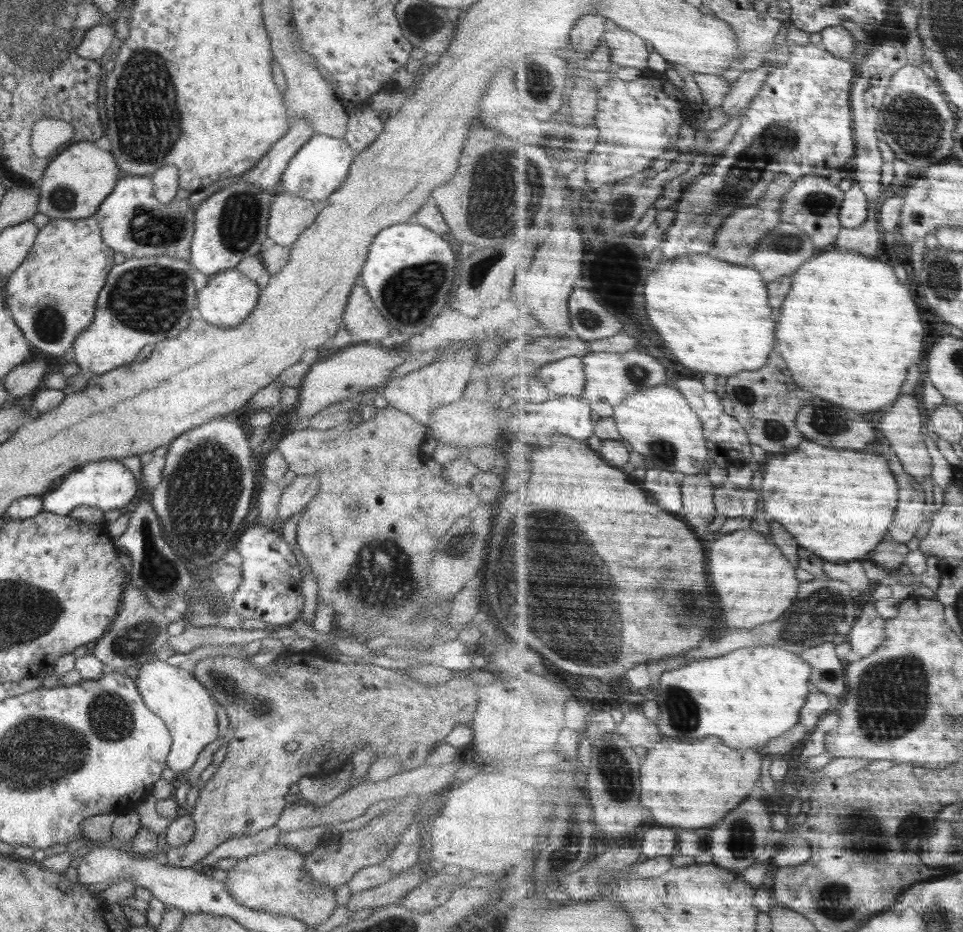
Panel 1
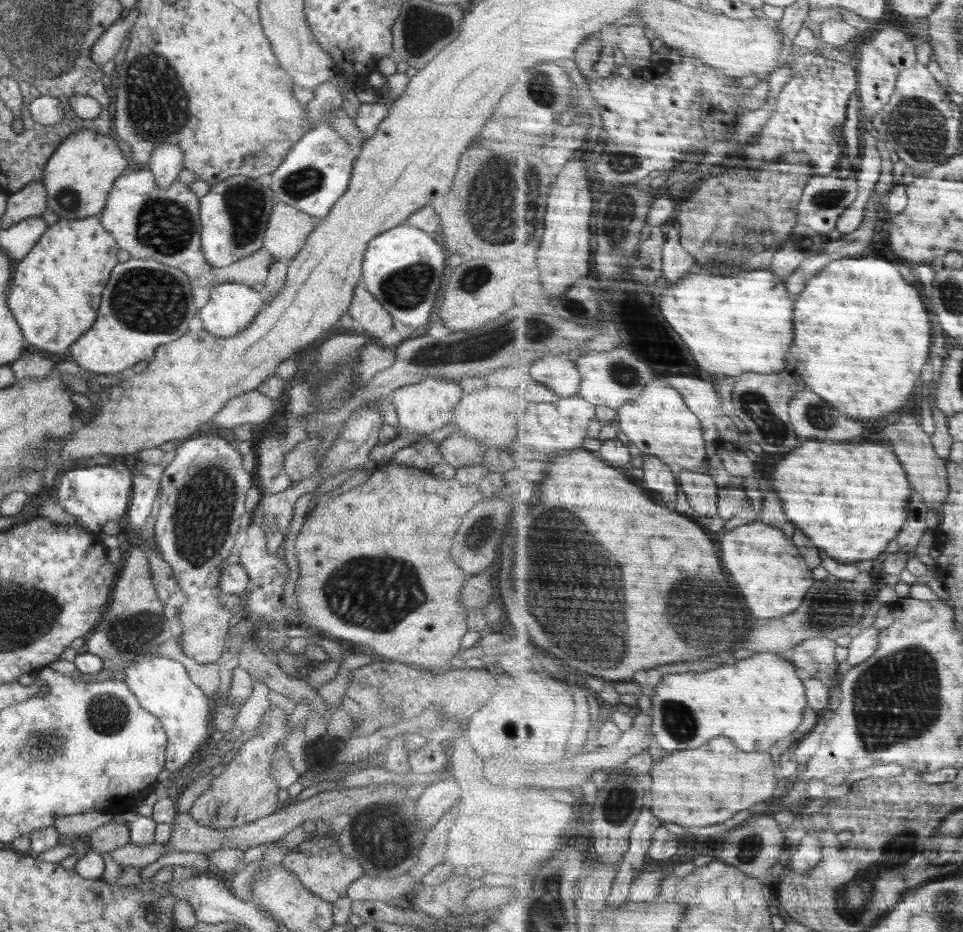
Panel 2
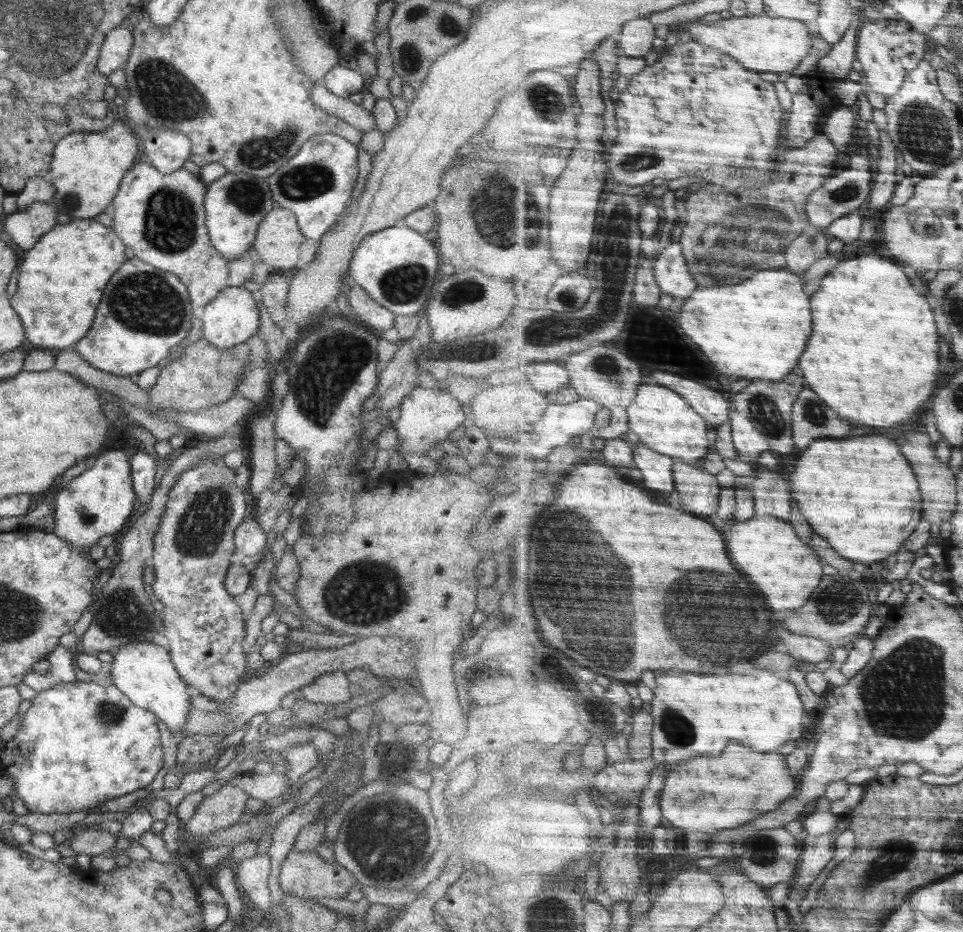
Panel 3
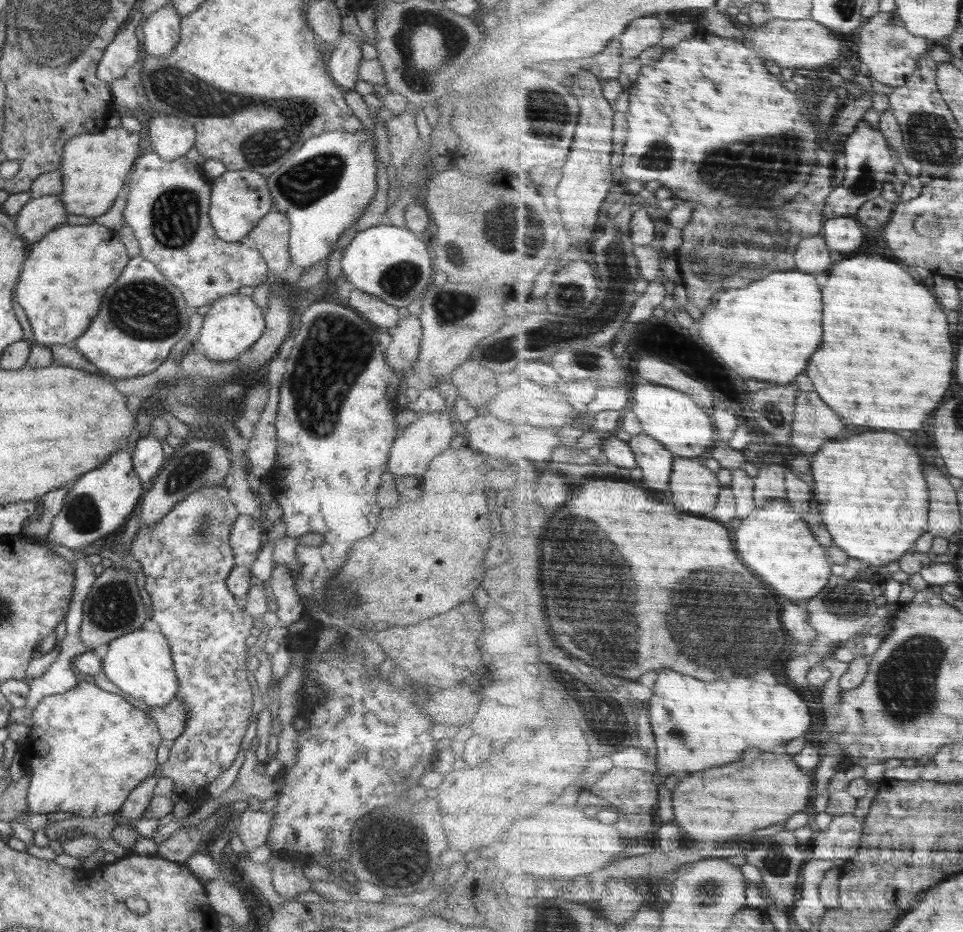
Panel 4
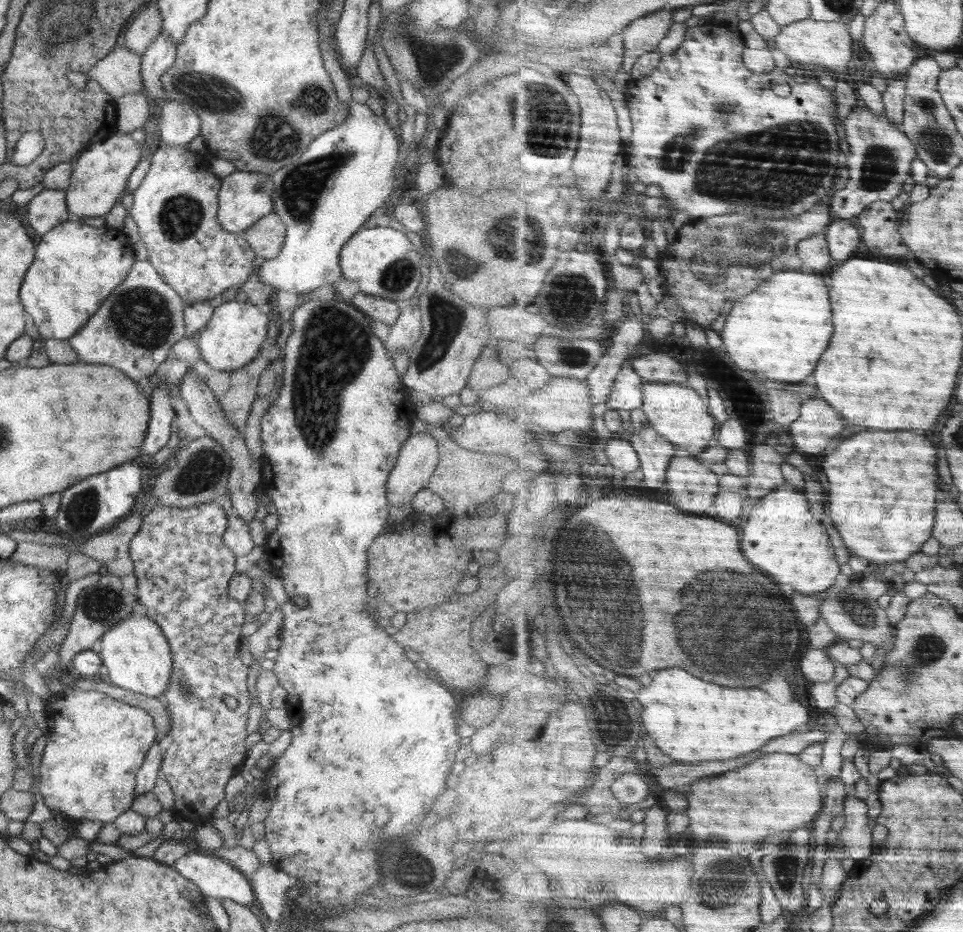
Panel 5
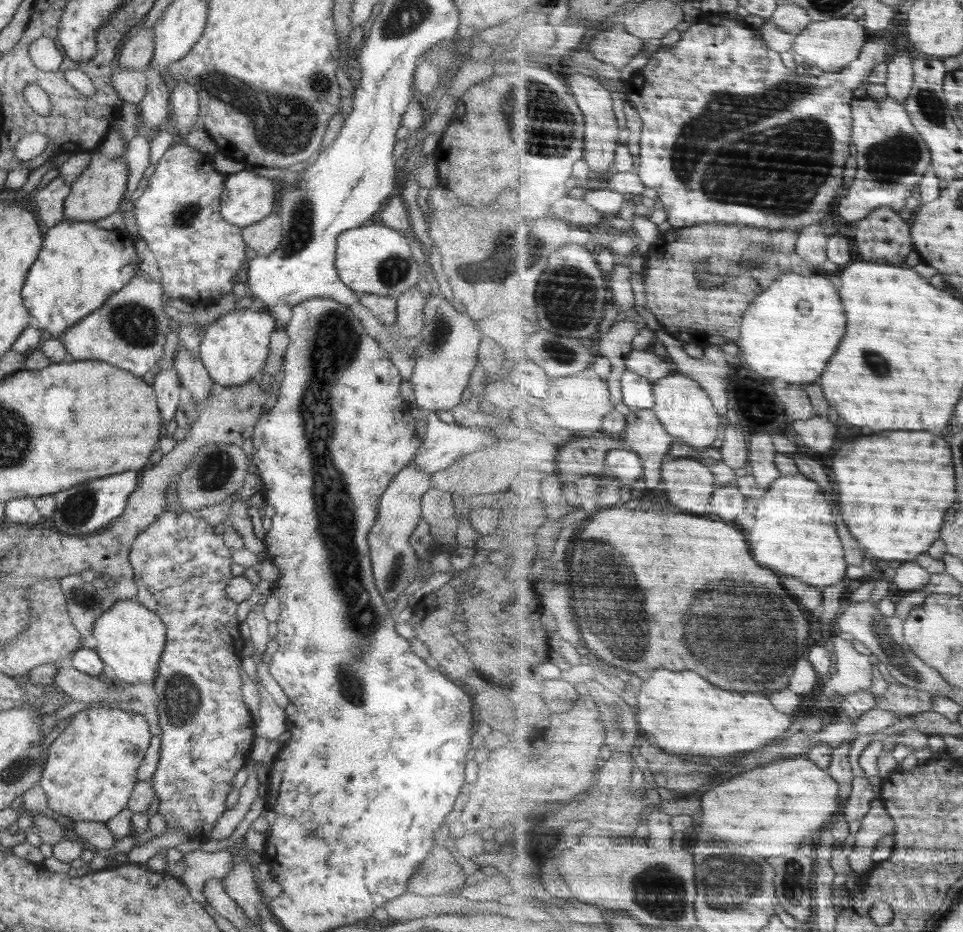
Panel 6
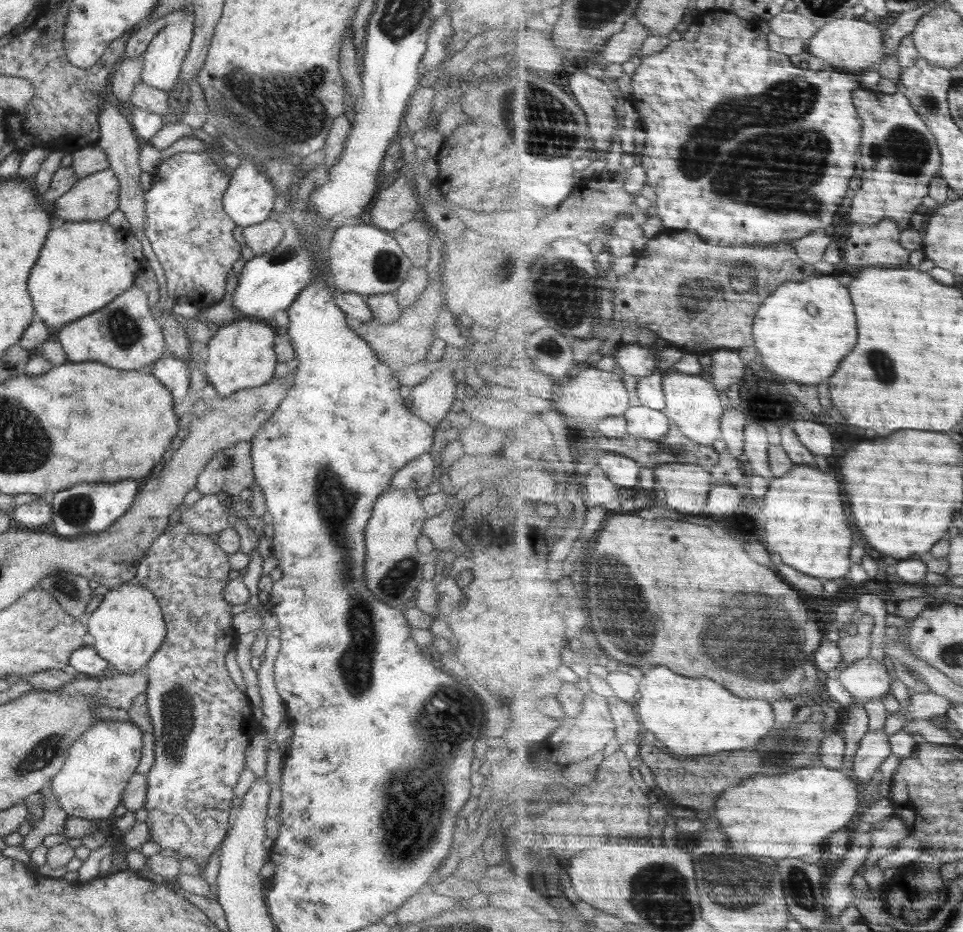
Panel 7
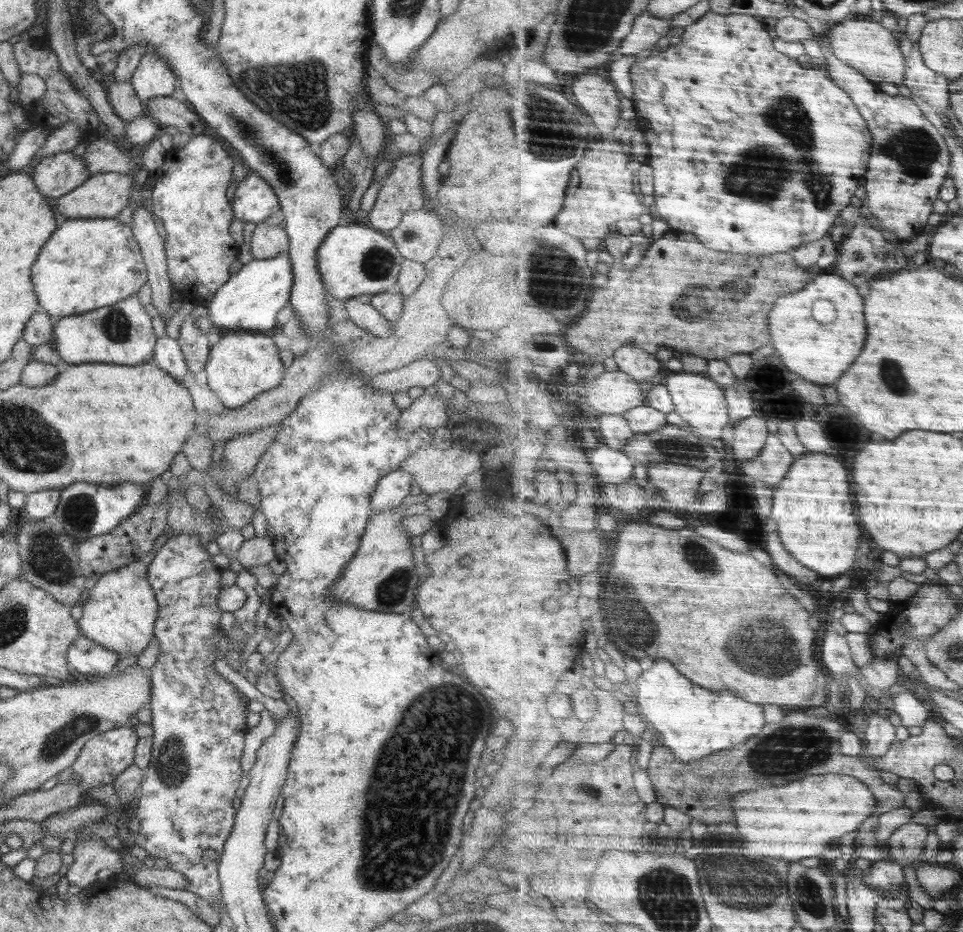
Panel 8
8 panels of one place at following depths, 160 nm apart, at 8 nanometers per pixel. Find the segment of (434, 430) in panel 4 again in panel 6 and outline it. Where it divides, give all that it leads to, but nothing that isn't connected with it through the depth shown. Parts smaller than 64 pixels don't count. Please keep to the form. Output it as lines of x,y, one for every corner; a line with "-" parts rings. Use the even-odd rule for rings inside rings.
413,459
404,470
393,475
387,490
380,498
377,517
374,526
368,532
367,541
375,585
387,603
397,600
417,576
419,560
412,548
410,535
423,517
421,499
431,487
431,475
421,470
420,466
416,466

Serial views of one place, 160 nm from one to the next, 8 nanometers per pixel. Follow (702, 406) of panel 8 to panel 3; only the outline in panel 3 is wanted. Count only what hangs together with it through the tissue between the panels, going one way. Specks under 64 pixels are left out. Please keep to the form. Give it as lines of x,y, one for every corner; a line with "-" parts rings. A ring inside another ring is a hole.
642,384
634,404
629,406
629,415
631,429
638,432
640,442
677,461
684,460
685,463
694,465
698,464
700,458
704,459
713,452
710,446
713,440
708,440
707,420
694,410
685,395
669,386

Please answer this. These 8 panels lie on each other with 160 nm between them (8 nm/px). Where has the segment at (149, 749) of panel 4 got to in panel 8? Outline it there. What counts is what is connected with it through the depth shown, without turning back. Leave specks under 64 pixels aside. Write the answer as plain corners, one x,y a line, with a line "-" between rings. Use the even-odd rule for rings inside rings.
129,726
106,731
86,742
82,747
78,759
74,761
74,765
71,767
73,770
72,778
76,778
79,782
81,793
84,796
81,798
81,803
93,800
88,797
87,790
104,784
112,784
118,774
122,774
126,771
126,768
134,764
135,746
138,740
137,732

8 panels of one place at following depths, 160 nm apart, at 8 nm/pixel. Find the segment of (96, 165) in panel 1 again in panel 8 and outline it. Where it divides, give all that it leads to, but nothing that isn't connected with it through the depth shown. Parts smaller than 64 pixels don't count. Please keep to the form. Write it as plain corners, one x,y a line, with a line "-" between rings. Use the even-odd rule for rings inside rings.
118,173
91,174
80,186
54,200
56,212
68,219
117,219
129,205
135,187
133,176

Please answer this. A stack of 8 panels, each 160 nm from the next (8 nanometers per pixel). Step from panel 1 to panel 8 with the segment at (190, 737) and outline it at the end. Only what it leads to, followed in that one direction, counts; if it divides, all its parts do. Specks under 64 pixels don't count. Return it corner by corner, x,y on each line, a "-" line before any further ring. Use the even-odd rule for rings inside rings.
150,551
128,566
103,574
90,590
88,600
81,605
82,616
77,620
79,629
119,658
138,656
154,637
159,602
147,577
153,556
154,552

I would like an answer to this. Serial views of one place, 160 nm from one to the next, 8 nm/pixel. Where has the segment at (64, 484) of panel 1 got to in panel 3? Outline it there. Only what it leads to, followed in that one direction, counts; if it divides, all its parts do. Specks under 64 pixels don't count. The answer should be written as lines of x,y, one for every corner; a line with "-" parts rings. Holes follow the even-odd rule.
110,450
102,454
90,470
72,478
72,482
68,482
66,488
58,490
52,531
64,542
69,542
70,546
75,546
81,552
90,555
90,547
102,536
113,535
126,524
126,520
131,519
136,504
129,459
120,450

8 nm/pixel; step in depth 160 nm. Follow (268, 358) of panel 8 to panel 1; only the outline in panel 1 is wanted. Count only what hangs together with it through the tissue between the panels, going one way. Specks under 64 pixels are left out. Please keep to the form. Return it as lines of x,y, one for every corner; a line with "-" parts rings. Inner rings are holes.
235,268
210,276
206,288
197,292
197,308
211,325
234,328
244,322
258,302
260,289
246,275

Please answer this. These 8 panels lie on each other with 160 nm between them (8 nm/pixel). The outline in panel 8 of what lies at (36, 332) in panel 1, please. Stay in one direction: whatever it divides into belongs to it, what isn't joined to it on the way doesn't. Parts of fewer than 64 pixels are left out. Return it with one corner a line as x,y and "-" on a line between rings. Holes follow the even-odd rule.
68,219
50,236
42,246
38,260
32,266
32,284
38,296
40,306
50,316
62,318
96,310
103,306
112,306
132,295
147,284
147,270
142,254
130,227
118,219

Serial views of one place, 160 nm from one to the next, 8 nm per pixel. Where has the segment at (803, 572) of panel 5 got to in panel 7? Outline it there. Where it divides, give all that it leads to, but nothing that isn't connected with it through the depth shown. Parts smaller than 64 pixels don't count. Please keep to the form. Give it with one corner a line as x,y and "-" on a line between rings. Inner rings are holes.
796,465
790,474
776,478
772,482
766,500
768,500
766,502
766,516
768,516
766,532
768,532
768,548
770,550
774,548
774,552
780,554
780,558
786,564
790,564
806,574
828,581
848,577
850,568
852,568
854,532
852,532
850,520
846,514
846,502
842,498
842,488
840,488
836,474
822,472
814,466

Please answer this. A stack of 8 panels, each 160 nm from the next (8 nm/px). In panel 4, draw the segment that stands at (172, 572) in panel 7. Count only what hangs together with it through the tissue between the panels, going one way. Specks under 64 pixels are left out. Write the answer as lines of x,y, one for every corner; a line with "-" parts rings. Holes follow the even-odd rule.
207,484
176,503
158,523
141,524
139,536
131,543
130,556
141,564
146,575
145,588
154,608
152,620
158,622
159,632
166,637
171,650
178,679
176,699
188,707
186,728
174,740
168,761
158,771
174,782
175,798
185,798
192,804
197,798
208,796
210,784
232,767
252,720
254,698
246,677
246,662
251,654
244,642
254,627
254,618
236,605
237,595
226,586
228,574
239,561
229,543
232,525
238,517
236,506
229,500
229,490
223,484

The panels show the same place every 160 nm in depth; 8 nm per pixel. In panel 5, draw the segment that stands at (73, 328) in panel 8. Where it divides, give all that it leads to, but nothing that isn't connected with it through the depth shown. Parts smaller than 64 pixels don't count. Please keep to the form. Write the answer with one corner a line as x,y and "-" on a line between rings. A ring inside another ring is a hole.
135,261
126,280
106,298
106,302
86,322
86,326
68,339
70,347
78,354
78,359
82,363
113,366
135,382
140,378
151,378
172,353
175,342
188,336
184,322
185,305
178,293
158,276
158,272
150,266
149,261

